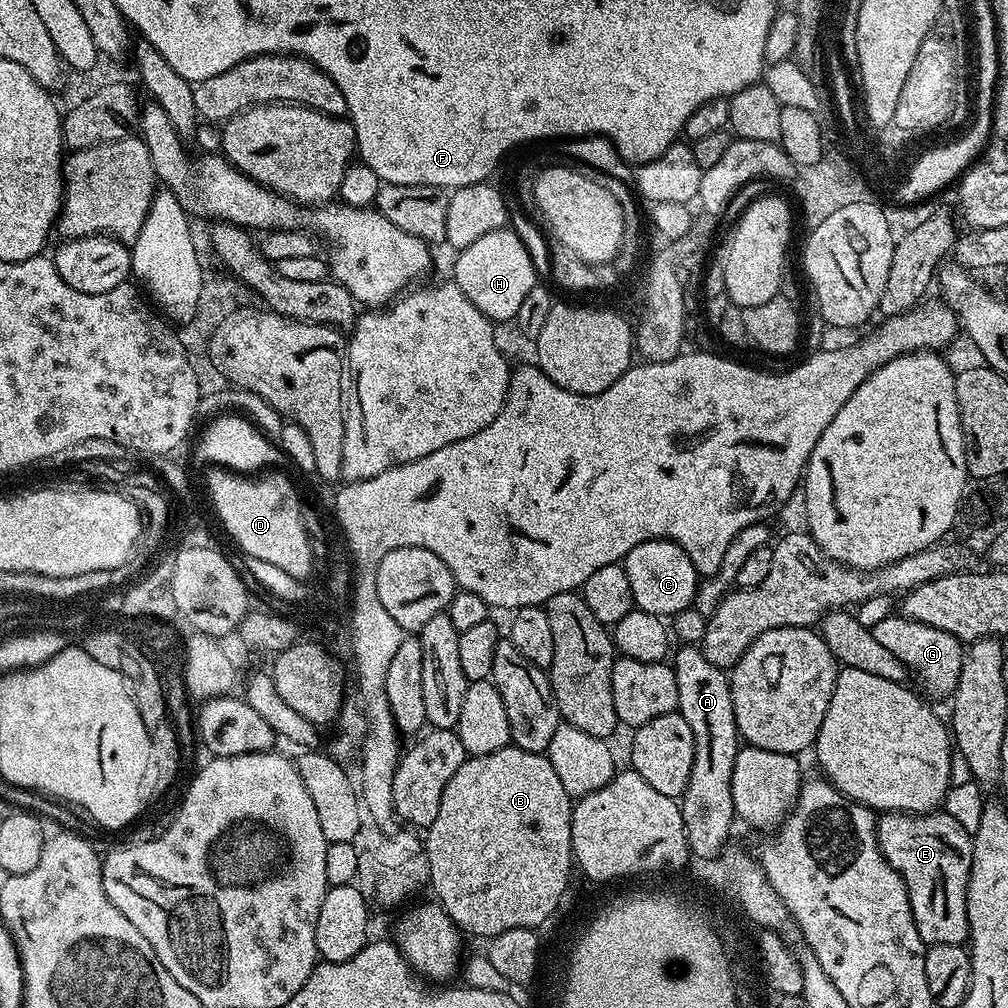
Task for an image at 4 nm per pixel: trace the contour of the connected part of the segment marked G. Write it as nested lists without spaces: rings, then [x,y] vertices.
[[[899,614],[882,618],[882,622],[878,622],[878,626],[871,629],[874,638],[878,638],[878,643],[886,646],[886,650],[890,650],[890,654],[894,654],[898,662],[906,665],[914,680],[916,676],[917,682],[925,688],[923,691],[929,697],[951,697],[953,690],[958,686],[958,674],[962,674],[962,662],[966,651],[965,645],[958,638],[954,638],[954,634],[946,634],[946,630],[926,626]]]

